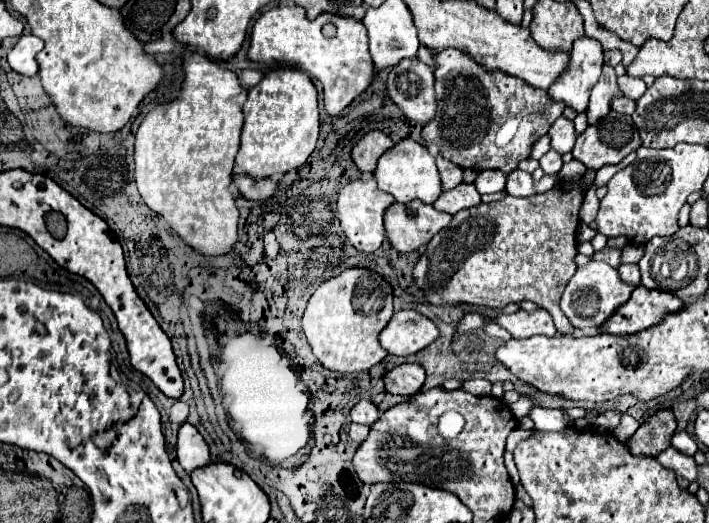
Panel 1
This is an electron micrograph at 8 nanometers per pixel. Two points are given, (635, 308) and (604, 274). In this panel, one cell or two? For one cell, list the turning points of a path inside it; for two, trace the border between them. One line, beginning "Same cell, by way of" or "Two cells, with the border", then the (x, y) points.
Two cells, with the border (608, 319), (611, 319), (612, 315), (615, 314), (615, 312), (619, 310), (620, 307), (623, 307), (630, 300), (632, 293), (636, 290), (636, 286)

